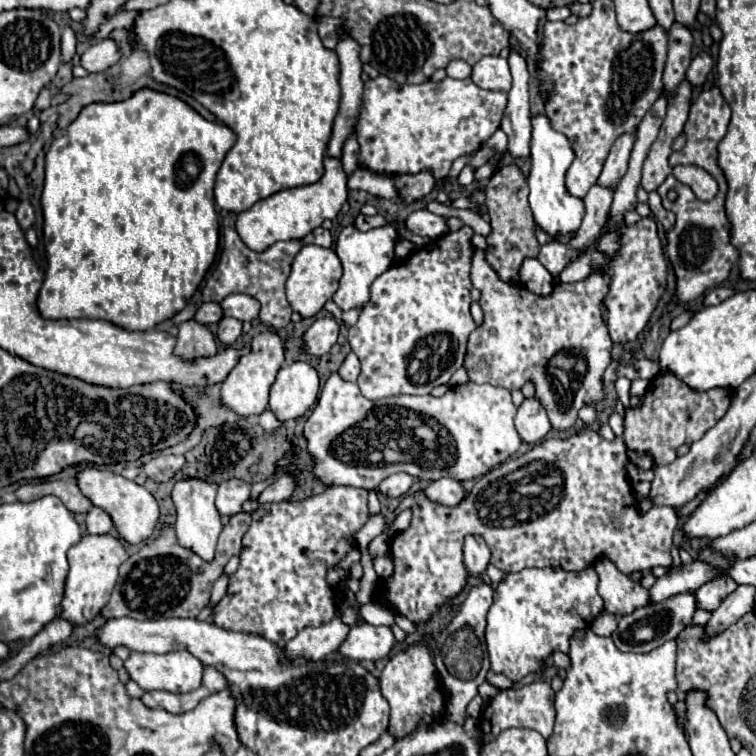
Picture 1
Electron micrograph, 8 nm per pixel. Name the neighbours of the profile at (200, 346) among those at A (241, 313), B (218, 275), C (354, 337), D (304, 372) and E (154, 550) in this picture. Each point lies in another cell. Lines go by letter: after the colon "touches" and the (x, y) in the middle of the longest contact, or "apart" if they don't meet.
A: apart
B: apart
C: apart
D: apart
E: apart

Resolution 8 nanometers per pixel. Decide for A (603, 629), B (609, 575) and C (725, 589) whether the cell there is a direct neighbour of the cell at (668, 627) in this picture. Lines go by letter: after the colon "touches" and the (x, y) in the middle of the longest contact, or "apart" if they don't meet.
A: touches (615, 627)
B: touches (634, 610)
C: touches (696, 600)

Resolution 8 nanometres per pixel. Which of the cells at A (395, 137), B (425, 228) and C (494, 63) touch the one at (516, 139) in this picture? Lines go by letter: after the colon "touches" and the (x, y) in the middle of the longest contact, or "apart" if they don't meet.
A: touches (504, 109)
B: apart
C: touches (510, 74)

